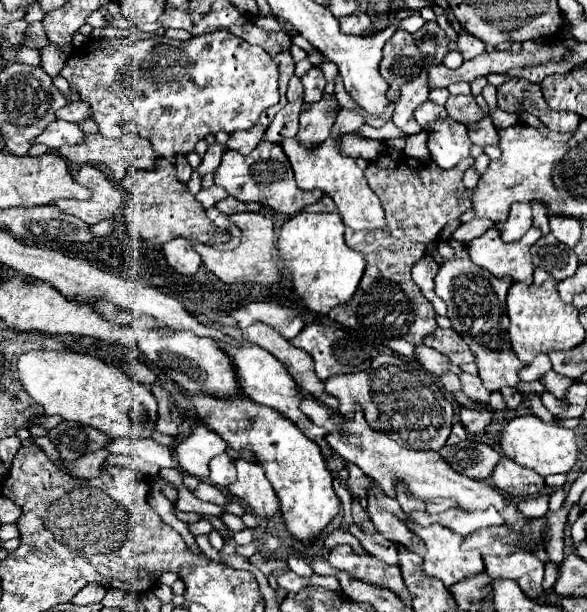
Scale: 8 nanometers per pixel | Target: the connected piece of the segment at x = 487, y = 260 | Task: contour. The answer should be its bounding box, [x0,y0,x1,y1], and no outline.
[468,227,542,283]

